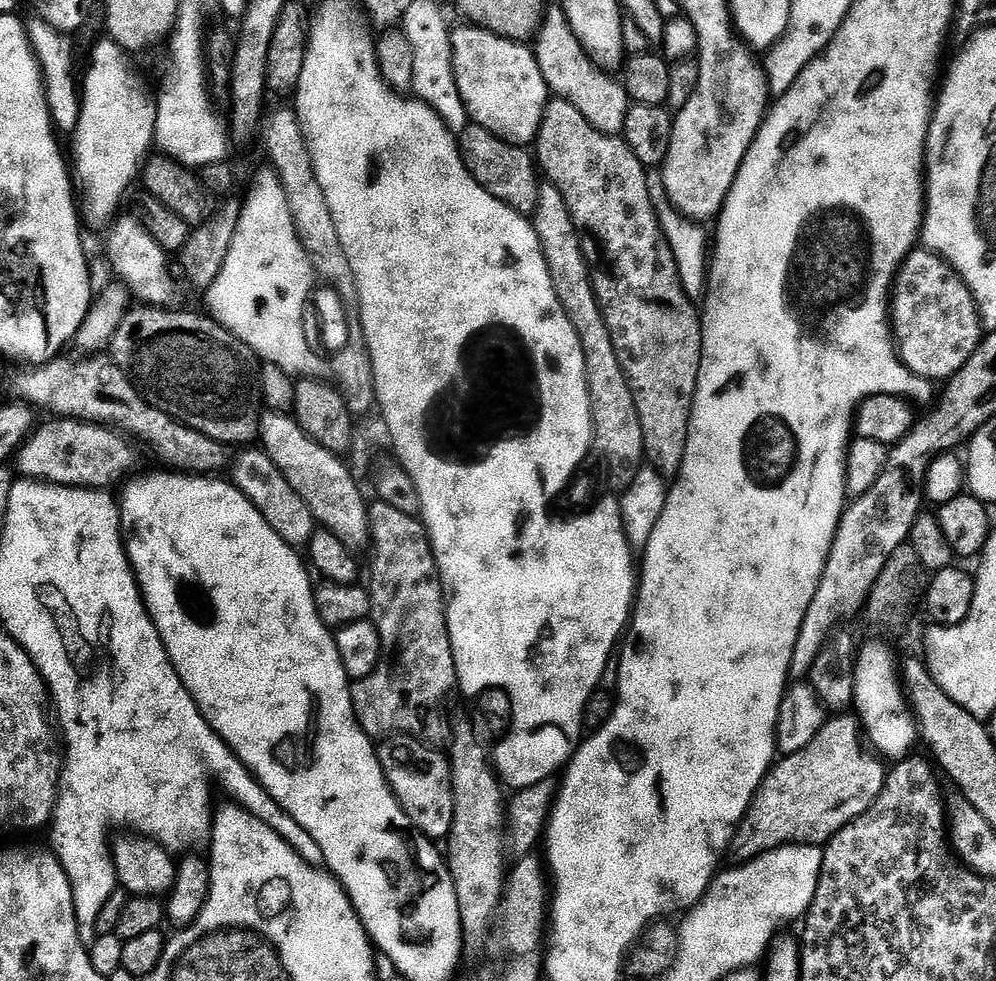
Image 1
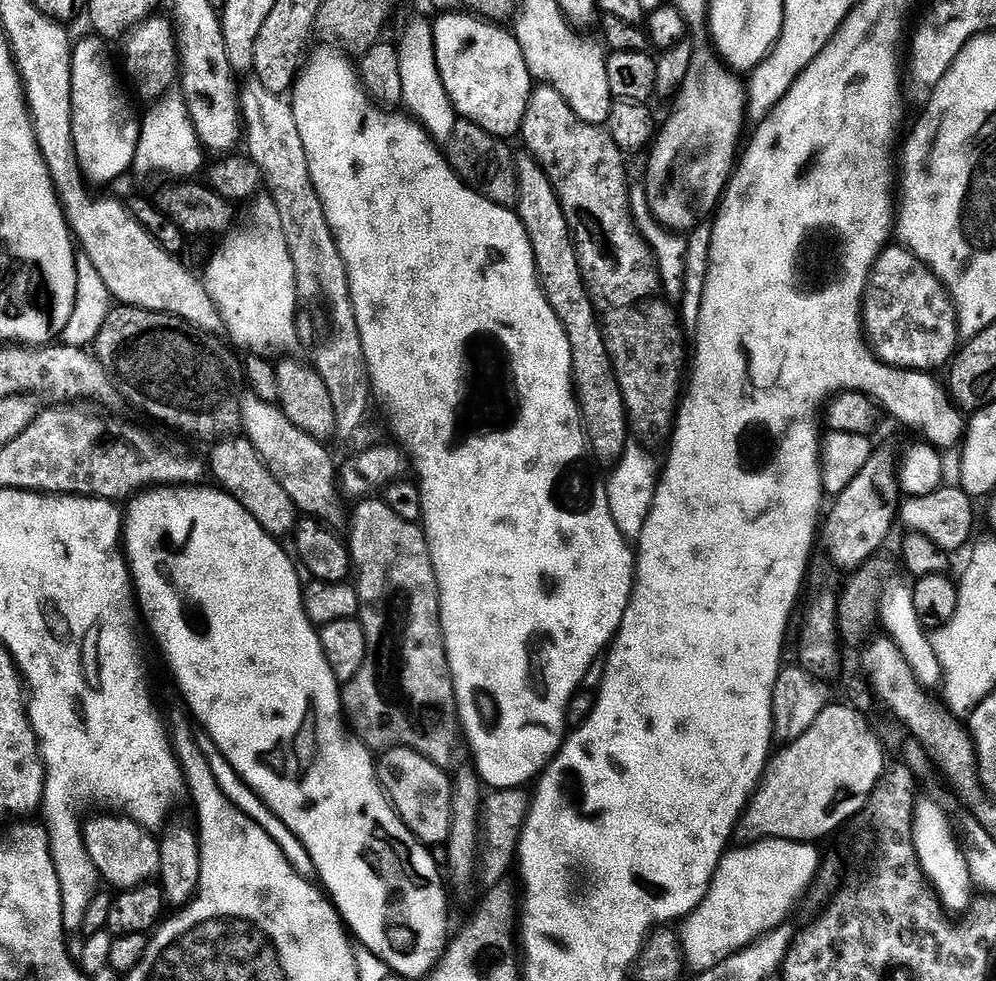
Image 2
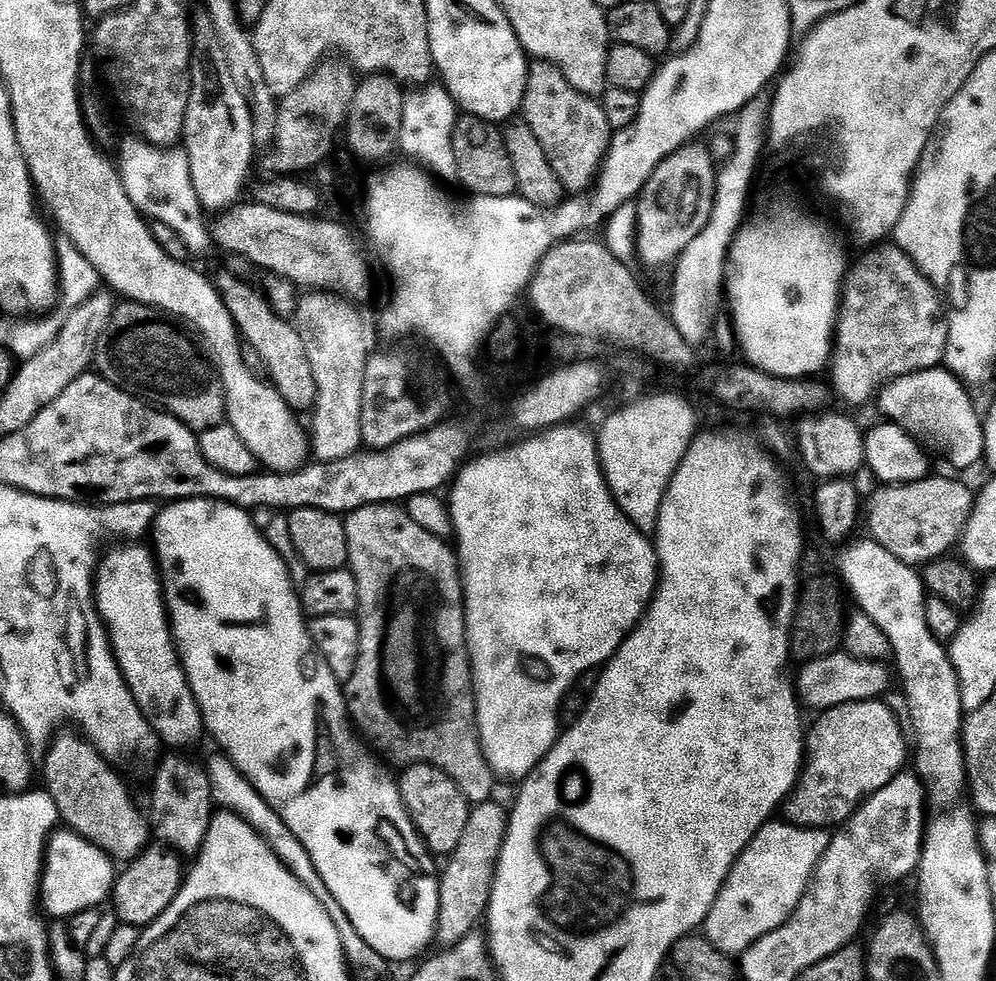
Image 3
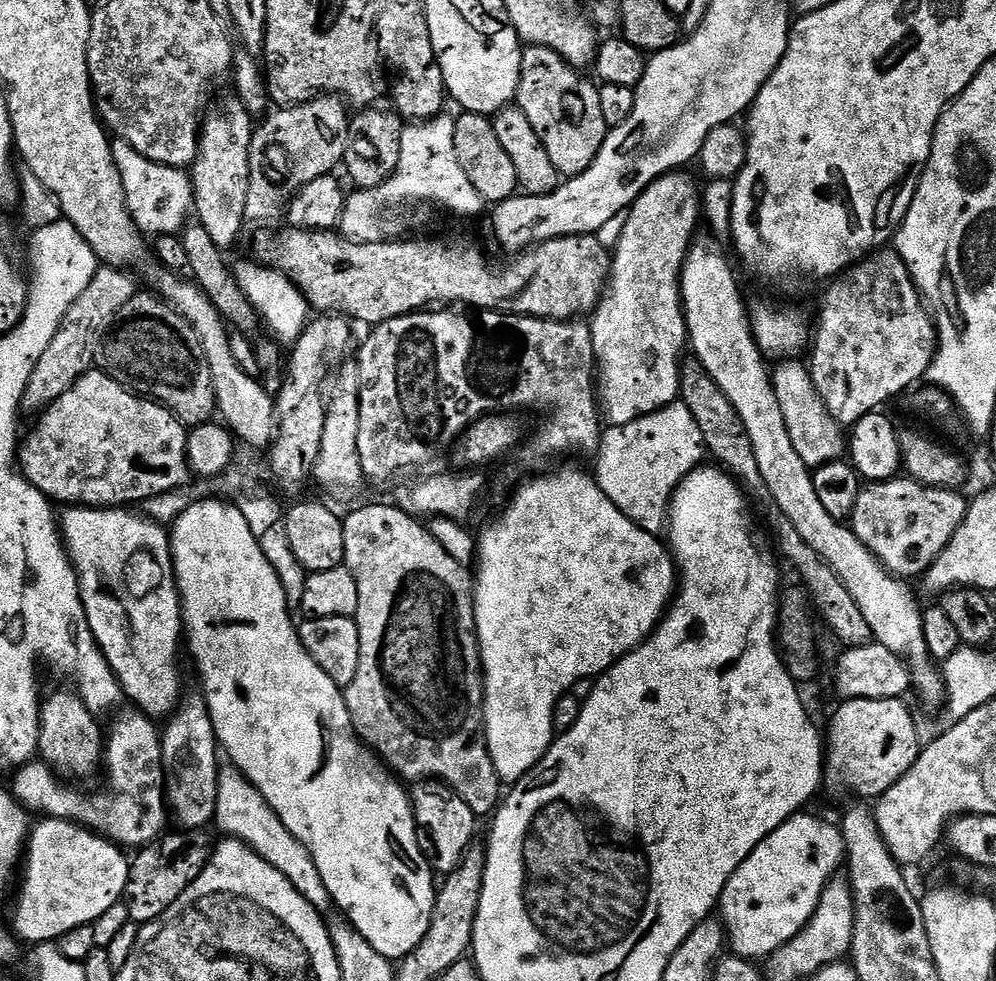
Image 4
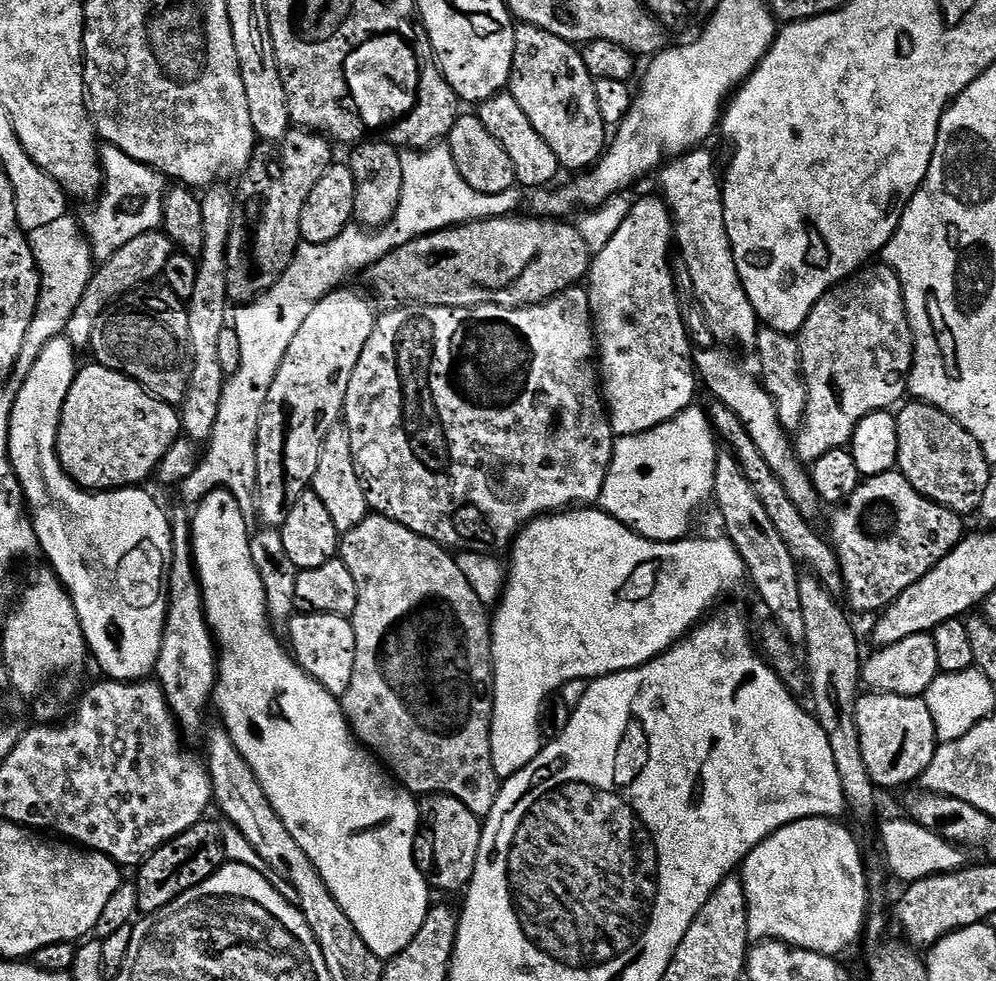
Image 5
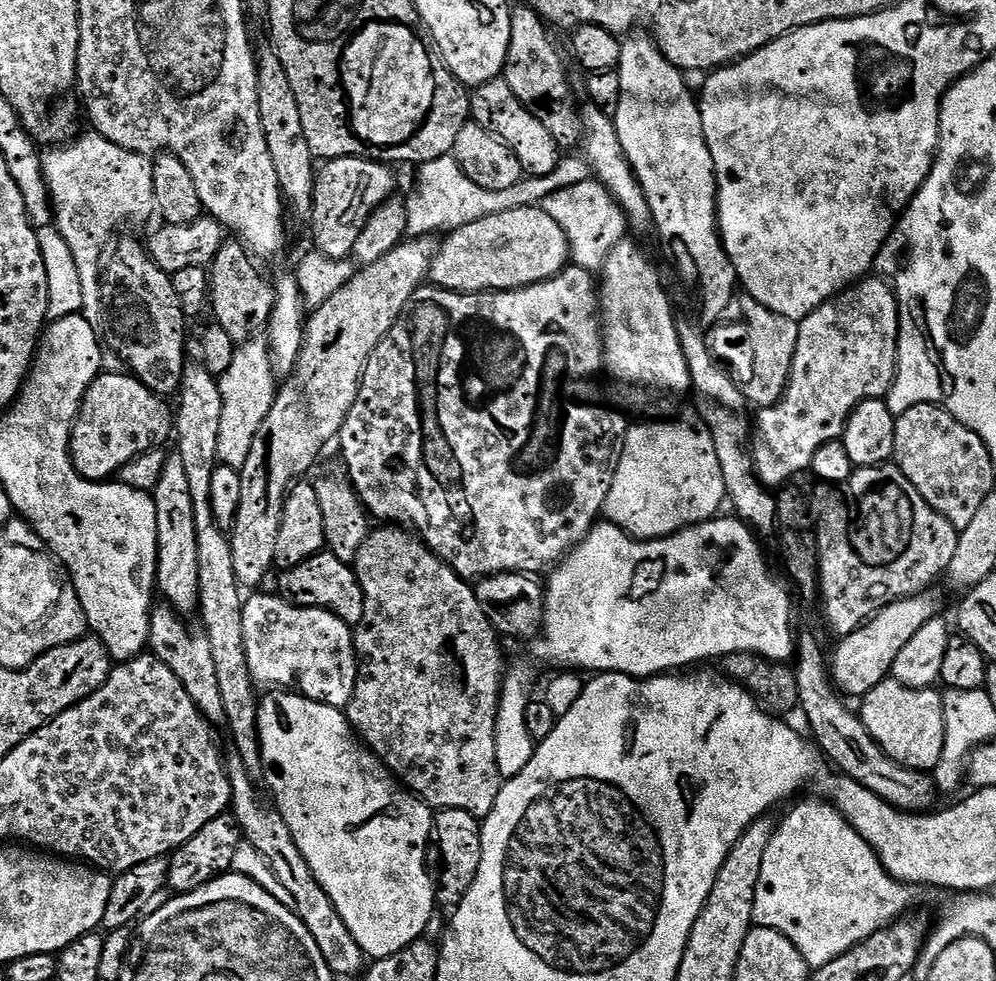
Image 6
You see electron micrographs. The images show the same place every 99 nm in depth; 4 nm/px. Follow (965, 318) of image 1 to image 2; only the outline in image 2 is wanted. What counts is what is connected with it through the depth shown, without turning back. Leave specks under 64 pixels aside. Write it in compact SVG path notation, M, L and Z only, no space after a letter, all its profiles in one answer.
M889 246L881 252L872 267L872 278L864 294L864 334L868 347L876 357L891 368L931 373L957 355L960 340L960 320L956 317L958 304L948 294L948 289L913 252L903 246Z

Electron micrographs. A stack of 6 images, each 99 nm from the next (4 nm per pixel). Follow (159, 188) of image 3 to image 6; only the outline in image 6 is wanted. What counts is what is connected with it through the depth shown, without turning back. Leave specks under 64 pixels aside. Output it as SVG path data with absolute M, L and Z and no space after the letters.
M95 130L89 131L89 136L82 136L67 146L49 147L42 157L54 225L70 246L78 266L79 281L82 282L82 314L91 324L99 325L104 251L107 248L109 251L119 228L127 224L144 224L154 216L154 170L149 157L114 146L114 142L102 138Z

